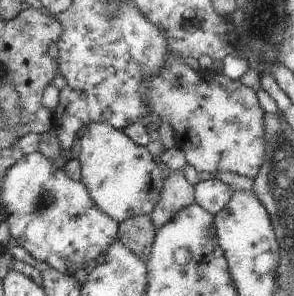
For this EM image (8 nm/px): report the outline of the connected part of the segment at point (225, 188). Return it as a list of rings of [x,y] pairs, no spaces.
[[[218,178],[199,181],[193,186],[195,202],[215,216],[228,205],[233,189]]]

